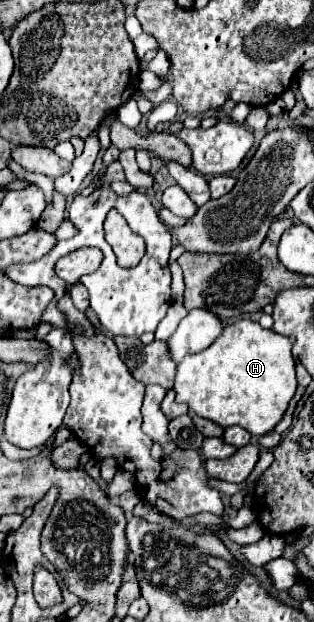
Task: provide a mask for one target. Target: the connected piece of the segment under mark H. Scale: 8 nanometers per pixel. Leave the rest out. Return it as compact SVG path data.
M250 319L236 321L208 349L186 355L178 363L176 401L186 403L192 413L220 427L240 425L252 435L266 435L280 423L298 385L290 351L290 337L262 329L260 323Z

